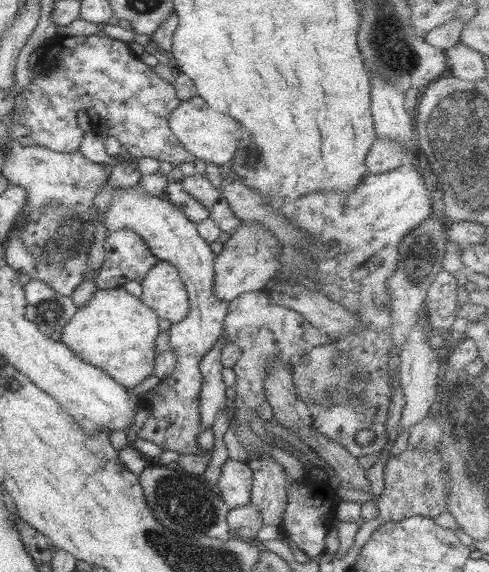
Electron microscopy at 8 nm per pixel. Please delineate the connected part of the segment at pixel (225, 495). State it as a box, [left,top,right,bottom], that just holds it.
[215,459,253,509]

